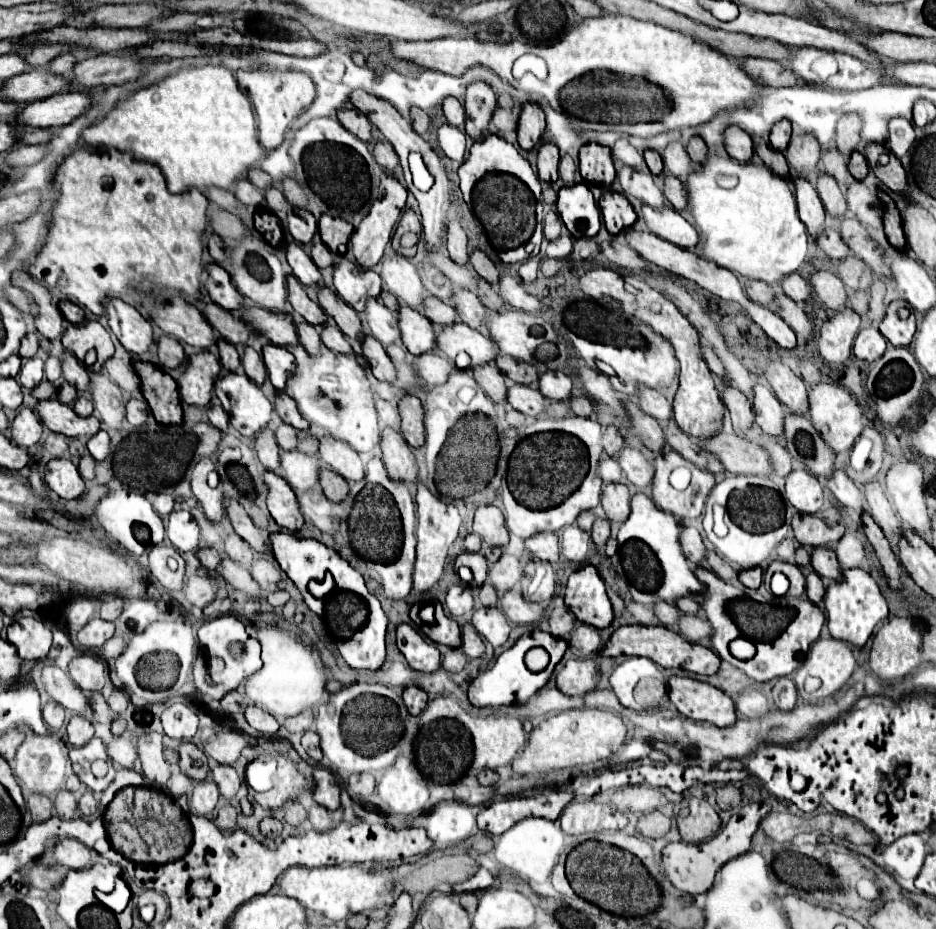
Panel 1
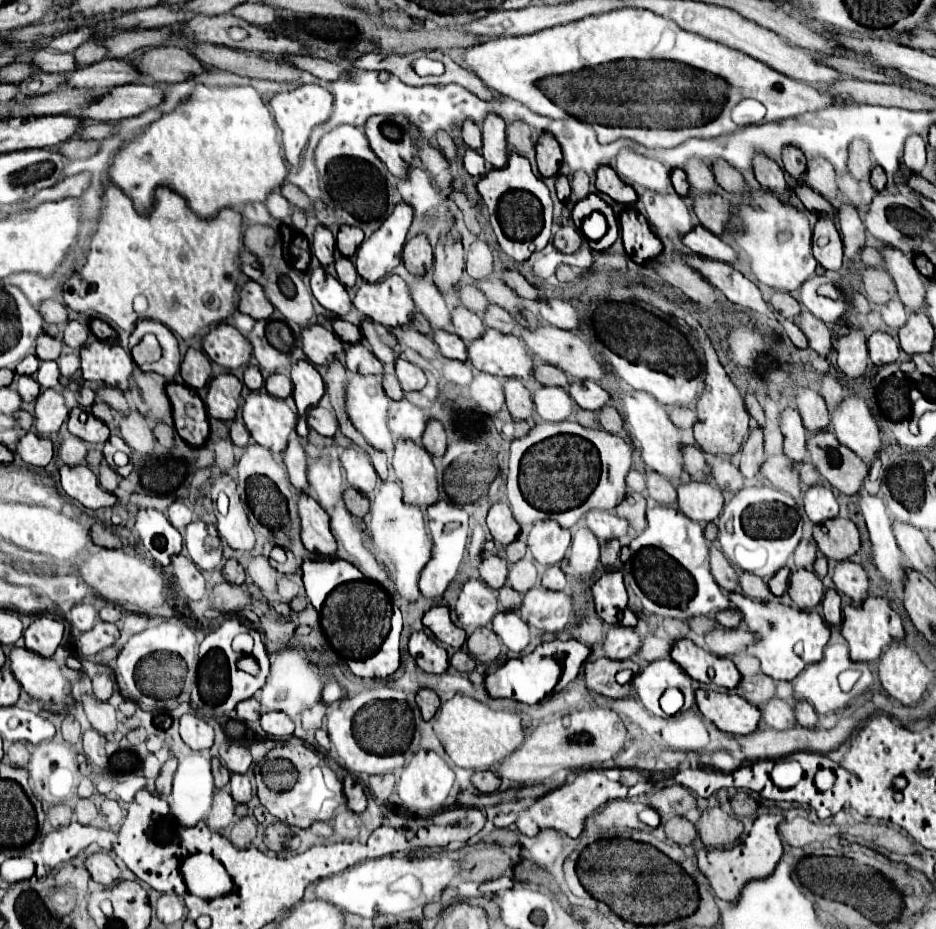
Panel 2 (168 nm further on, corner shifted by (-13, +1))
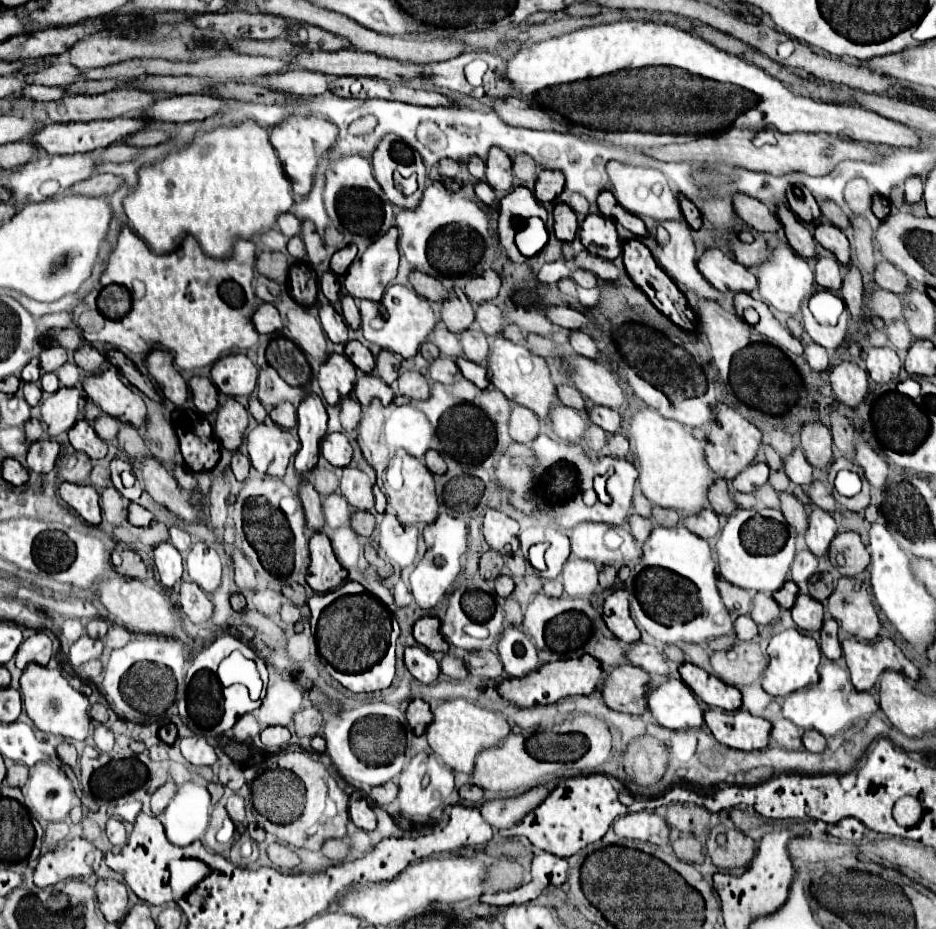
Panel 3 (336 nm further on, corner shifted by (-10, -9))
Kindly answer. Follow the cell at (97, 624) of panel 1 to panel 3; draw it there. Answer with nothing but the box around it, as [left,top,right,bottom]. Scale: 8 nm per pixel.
[69,635,103,665]

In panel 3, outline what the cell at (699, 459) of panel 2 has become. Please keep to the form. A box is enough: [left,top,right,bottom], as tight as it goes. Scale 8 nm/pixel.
[707,479,735,515]

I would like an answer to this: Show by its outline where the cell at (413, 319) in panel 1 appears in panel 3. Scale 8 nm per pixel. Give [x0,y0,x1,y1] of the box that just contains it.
[457,357,489,389]

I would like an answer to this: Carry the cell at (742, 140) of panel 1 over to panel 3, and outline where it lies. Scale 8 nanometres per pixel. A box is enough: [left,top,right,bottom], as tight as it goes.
[775,205,817,257]

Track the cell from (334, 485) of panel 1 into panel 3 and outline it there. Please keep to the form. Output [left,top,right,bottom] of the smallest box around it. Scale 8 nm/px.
[351,511,375,535]

